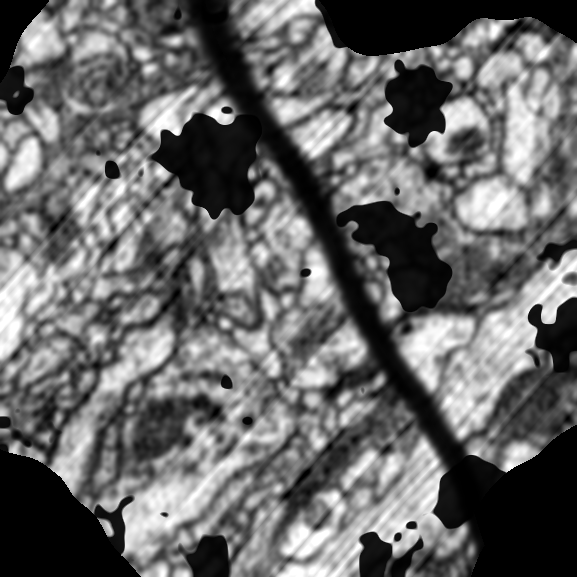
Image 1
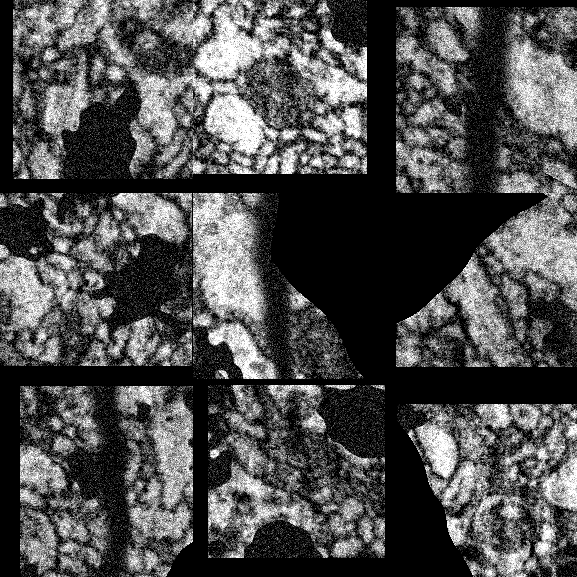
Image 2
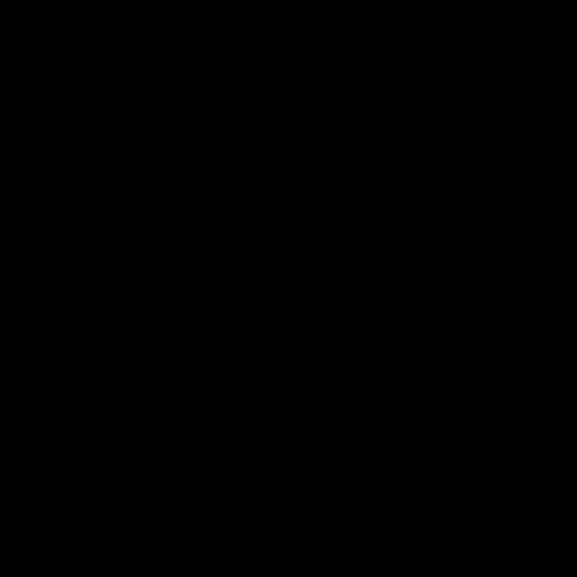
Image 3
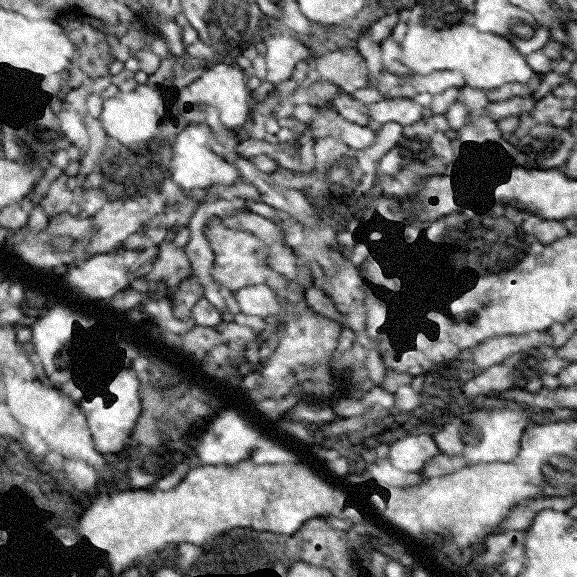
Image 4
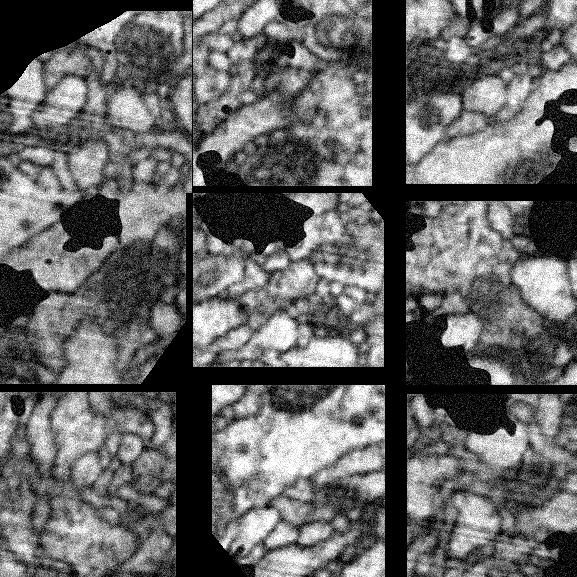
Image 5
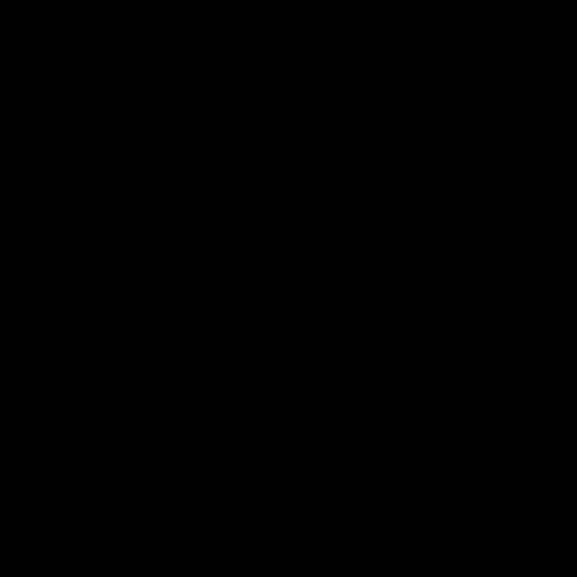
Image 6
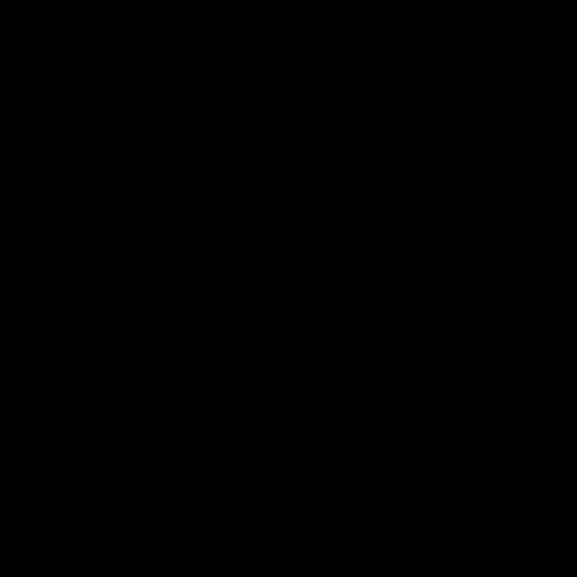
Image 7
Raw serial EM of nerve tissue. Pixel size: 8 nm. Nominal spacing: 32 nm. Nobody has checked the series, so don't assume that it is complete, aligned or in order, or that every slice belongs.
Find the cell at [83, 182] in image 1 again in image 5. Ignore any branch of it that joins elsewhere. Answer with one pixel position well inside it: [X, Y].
[86, 164]

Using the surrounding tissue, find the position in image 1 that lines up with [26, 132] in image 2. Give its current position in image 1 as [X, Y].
[194, 249]

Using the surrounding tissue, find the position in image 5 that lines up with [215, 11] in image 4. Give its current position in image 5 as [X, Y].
[155, 35]

